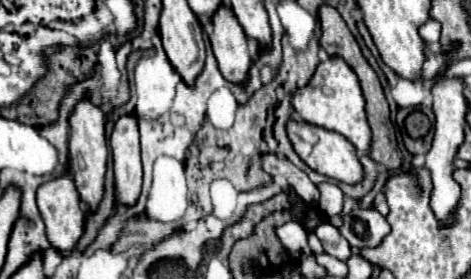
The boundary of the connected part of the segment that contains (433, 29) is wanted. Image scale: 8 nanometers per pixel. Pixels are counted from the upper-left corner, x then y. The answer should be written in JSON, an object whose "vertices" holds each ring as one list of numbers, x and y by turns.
{"vertices":[[428,20,422,28,420,28,420,36,426,40,426,44,430,46,430,52,440,54,440,22,438,20]]}

